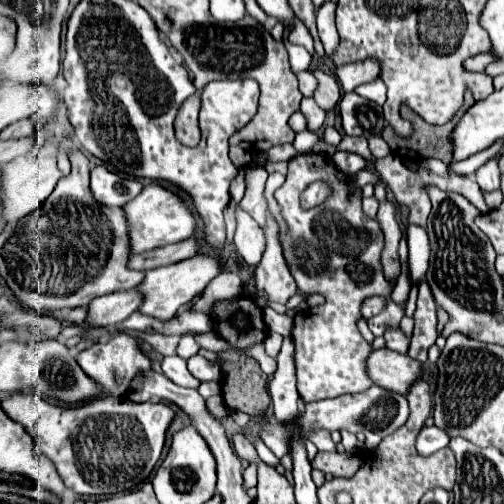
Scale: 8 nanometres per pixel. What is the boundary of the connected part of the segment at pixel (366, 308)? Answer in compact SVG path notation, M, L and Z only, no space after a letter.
M372 296L370 300L366 300L366 302L362 304L362 316L364 316L364 318L372 318L372 316L380 314L384 308L386 308L386 298Z

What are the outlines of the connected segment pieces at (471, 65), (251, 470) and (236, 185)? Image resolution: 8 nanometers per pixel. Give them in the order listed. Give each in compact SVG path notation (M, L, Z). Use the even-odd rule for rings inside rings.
M488 52L488 54L478 54L478 56L466 60L466 68L472 70L472 72L484 72L486 66L492 64L492 62L496 62L496 60L498 60L498 58L496 58L496 54L492 54L492 52Z
M252 462L252 464L248 464L248 468L246 468L243 472L243 488L244 490L248 490L252 487L255 487L257 484L257 472L258 468L256 468L256 462Z
M240 168L240 170L238 170L238 174L236 174L236 178L232 180L230 196L232 196L232 200L240 202L240 200L242 200L242 196L244 196L244 192L246 192L246 170L244 170L244 168Z

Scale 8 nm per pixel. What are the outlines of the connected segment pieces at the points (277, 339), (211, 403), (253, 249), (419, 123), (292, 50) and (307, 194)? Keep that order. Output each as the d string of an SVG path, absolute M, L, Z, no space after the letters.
M269 333L264 341L266 352L273 358L279 354L283 342L283 337L278 333Z
M212 396L212 398L208 398L208 400L206 400L206 406L208 406L208 410L210 410L218 420L222 420L222 418L226 418L226 416L230 414L230 410L226 408L222 396Z
M240 208L236 210L236 218L238 218L238 228L234 236L234 246L246 264L258 266L266 248L264 230L258 226L258 222L250 214L246 214Z
M470 89L466 90L466 97L462 108L457 112L455 118L444 125L426 124L426 122L416 114L406 114L403 112L410 110L409 107L403 106L400 109L402 118L412 120L414 124L414 136L408 138L394 138L392 128L386 126L386 130L382 132L382 138L388 142L388 146L392 148L392 152L400 158L409 160L409 158L436 158L450 164L452 162L452 148L450 148L450 132L453 131L461 115L469 109L475 100Z
M284 40L284 46L286 46L286 52L288 52L288 56L290 56L292 70L294 70L294 72L308 70L308 66L310 66L310 62L312 62L310 52L308 52L304 46L296 46L296 44L292 44L290 40Z
M314 182L310 184L304 192L302 192L302 206L304 208L312 208L312 206L318 206L320 202L324 202L324 198L330 194L328 186L322 184L322 182Z

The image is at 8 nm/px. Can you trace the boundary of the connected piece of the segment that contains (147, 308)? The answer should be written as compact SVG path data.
M214 252L196 254L196 256L188 258L188 260L148 270L144 282L140 284L140 288L144 292L144 304L140 306L140 312L148 314L148 316L154 316L154 318L160 318L160 320L170 320L170 318L176 316L180 306L190 304L194 298L198 298L204 292L204 288L220 272L224 272L224 264L220 262L220 258Z

